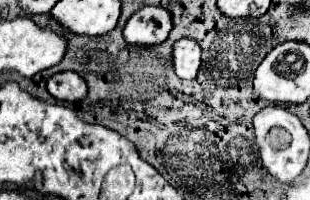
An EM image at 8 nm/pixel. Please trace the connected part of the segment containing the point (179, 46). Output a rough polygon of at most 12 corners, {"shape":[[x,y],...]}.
{"shape":[[195,39],[173,45],[177,77],[195,79],[201,67],[201,47]]}

